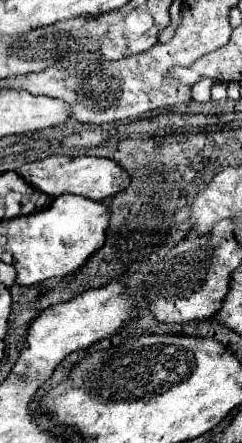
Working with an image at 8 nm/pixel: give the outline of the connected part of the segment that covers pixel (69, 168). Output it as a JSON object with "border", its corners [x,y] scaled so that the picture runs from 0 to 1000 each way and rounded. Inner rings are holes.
{"border":[[[219,350],[219,354],[169,359],[169,363],[128,363],[128,368],[87,372],[79,395],[120,418],[136,418],[145,427],[161,427],[211,445],[244,445],[260,436],[302,436],[302,440],[335,440],[335,445],[360,445],[384,454],[426,454],[533,422],[533,395],[459,359],[417,359],[417,354]]]}

